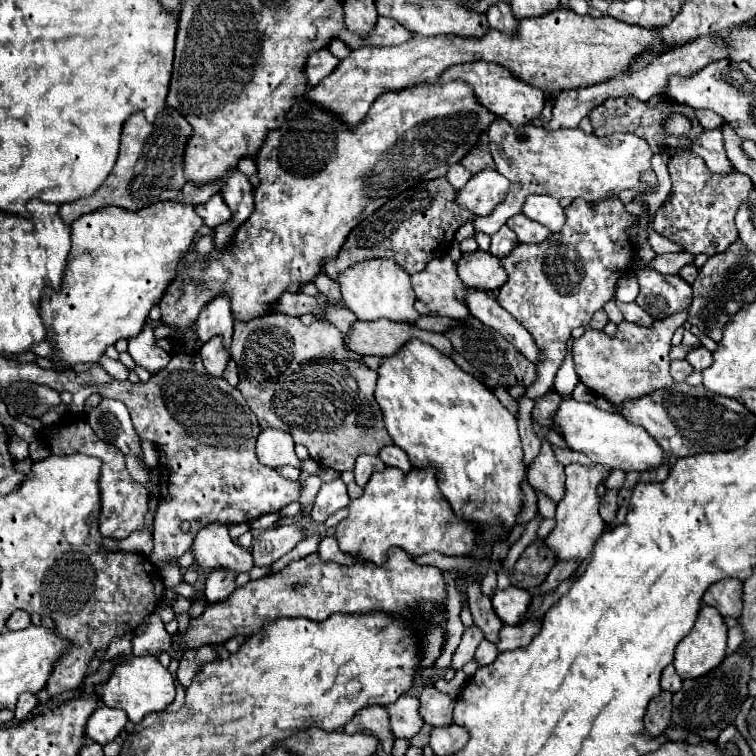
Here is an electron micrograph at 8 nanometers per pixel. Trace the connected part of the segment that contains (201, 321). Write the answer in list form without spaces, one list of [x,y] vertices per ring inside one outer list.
[[[217,296],[209,302],[197,318],[197,336],[201,342],[209,342],[213,336],[221,336],[223,348],[229,350],[233,334],[233,316],[229,308],[229,298]]]

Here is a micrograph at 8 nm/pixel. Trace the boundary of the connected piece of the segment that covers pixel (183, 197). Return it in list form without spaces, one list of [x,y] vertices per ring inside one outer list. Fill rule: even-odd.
[[[225,180],[219,182],[211,182],[211,184],[203,184],[203,186],[195,186],[195,184],[185,184],[177,196],[177,202],[185,202],[185,204],[203,204],[207,202],[213,194],[217,194],[221,190]]]

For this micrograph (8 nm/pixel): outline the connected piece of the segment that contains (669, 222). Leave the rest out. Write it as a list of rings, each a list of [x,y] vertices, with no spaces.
[[[683,152],[683,154],[671,156],[669,158],[669,174],[671,174],[671,182],[673,182],[671,194],[669,194],[669,200],[663,206],[659,206],[655,212],[653,230],[669,240],[677,240],[677,244],[681,244],[691,254],[715,256],[715,254],[727,250],[729,244],[733,244],[737,240],[735,212],[747,200],[747,194],[753,188],[751,178],[745,174],[739,174],[739,172],[729,172],[727,176],[719,176],[719,174],[711,172],[707,168],[707,164],[703,164],[703,158],[695,156],[693,152]]]

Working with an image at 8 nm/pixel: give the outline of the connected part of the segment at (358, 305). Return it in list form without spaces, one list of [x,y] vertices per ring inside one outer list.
[[[365,260],[363,264],[355,264],[339,276],[339,286],[343,294],[345,306],[357,314],[359,320],[379,320],[389,318],[395,322],[413,324],[419,318],[413,308],[415,294],[411,286],[411,276],[395,262],[395,260]]]

